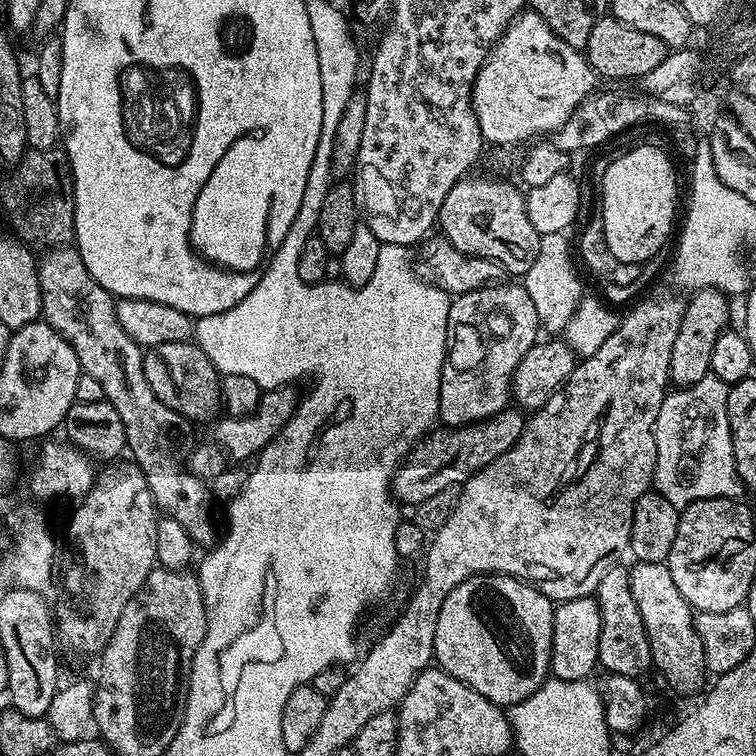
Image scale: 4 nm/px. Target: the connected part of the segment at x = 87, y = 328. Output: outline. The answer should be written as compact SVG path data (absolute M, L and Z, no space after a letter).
M61 246L45 251L39 257L36 269L38 270L38 286L42 290L42 320L47 327L55 330L78 354L81 372L90 374L102 385L104 399L114 410L118 410L118 418L122 418L122 426L126 430L126 448L131 459L144 471L146 482L152 491L152 497L157 509L163 515L174 518L186 534L190 534L193 545L212 546L218 539L216 524L212 521L212 500L208 497L209 485L205 481L194 478L183 463L180 464L172 457L172 451L180 444L180 435L184 432L186 421L179 416L166 402L158 402L154 390L150 390L150 382L146 382L144 373L144 352L139 344L135 344L122 330L116 313L117 301L96 279L86 270L79 251L72 246Z

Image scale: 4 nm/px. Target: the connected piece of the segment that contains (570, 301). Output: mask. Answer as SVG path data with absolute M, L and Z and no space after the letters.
M562 232L541 236L538 254L528 272L523 273L522 283L534 310L538 310L541 329L548 334L560 334L568 327L568 319L574 314L586 289L580 285L580 276L576 273L577 261L574 259L574 244Z

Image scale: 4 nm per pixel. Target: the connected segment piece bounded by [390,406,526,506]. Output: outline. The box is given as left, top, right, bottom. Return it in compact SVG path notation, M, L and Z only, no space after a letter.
M509 406L476 424L464 424L460 428L444 426L439 429L441 432L429 431L396 467L390 485L391 495L401 505L415 506L426 502L426 498L434 498L434 494L442 494L447 488L463 485L475 472L490 466L494 458L502 458L502 454L506 454L506 450L510 450L510 446L522 438L525 423L525 413L515 406Z

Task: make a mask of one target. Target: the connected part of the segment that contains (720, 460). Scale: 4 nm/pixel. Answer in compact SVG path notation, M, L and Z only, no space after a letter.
M709 374L694 386L669 391L658 410L654 488L678 509L706 498L734 500L745 495L734 462L728 389L729 385Z

